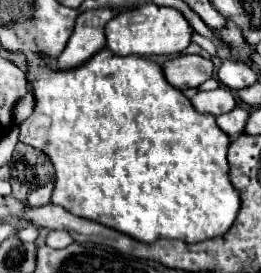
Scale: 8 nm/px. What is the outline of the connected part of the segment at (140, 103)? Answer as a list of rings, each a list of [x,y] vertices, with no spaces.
[[[102,48],[72,70],[56,70],[48,56],[32,54],[26,78],[32,86],[36,108],[18,126],[18,140],[40,148],[54,164],[56,184],[52,204],[146,244],[158,238],[200,242],[230,230],[240,206],[240,196],[228,178],[226,150],[230,138],[218,128],[212,114],[196,112],[190,100],[166,82],[160,64],[144,56],[120,58]]]

